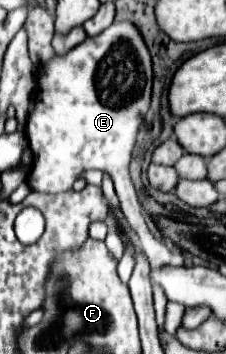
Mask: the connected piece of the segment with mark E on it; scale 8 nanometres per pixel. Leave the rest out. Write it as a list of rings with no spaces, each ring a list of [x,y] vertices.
[[[131,22],[111,24],[99,36],[87,38],[67,56],[55,56],[39,70],[39,92],[25,132],[35,158],[27,178],[31,190],[51,194],[65,192],[71,190],[75,176],[83,170],[97,168],[107,172],[115,182],[123,216],[137,232],[139,246],[151,268],[157,270],[165,266],[183,266],[183,256],[177,248],[167,246],[149,230],[129,178],[131,150],[151,102],[151,68],[149,50],[137,28]]]

